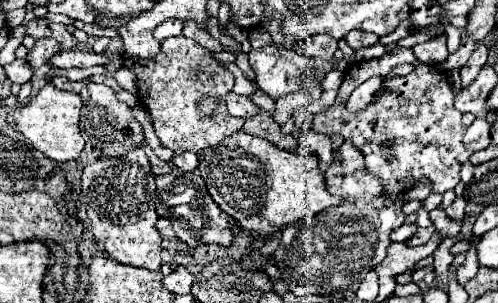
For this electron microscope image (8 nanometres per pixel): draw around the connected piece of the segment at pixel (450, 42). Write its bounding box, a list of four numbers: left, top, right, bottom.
[440,18,462,54]

